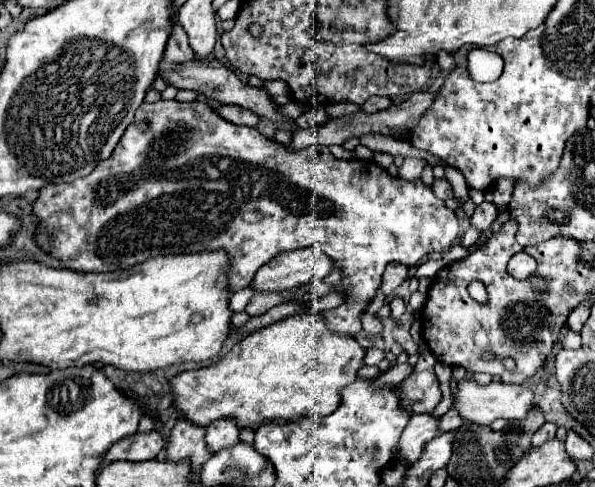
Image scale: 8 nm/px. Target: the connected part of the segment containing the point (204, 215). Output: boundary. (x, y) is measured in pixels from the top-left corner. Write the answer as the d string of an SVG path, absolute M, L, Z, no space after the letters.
M175 100L141 104L111 158L99 162L85 178L39 190L33 214L37 218L37 246L57 258L63 268L75 272L113 272L139 264L143 250L159 250L159 254L223 250L229 256L227 286L231 292L247 288L259 266L273 256L303 246L317 246L333 260L335 268L343 270L337 292L345 294L345 302L321 312L321 316L329 330L345 336L361 332L359 316L375 298L383 270L391 260L415 266L423 256L451 248L459 236L455 212L435 198L431 188L421 180L405 182L391 178L375 162L337 160L327 146L289 152L255 128L233 126L205 102Z

